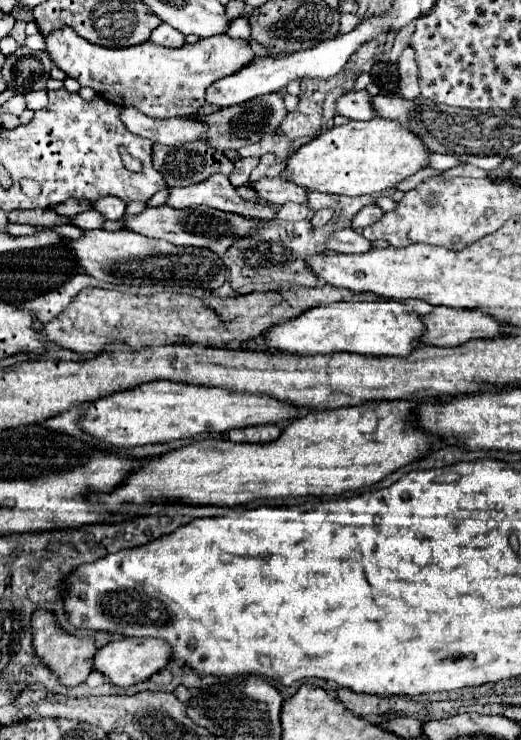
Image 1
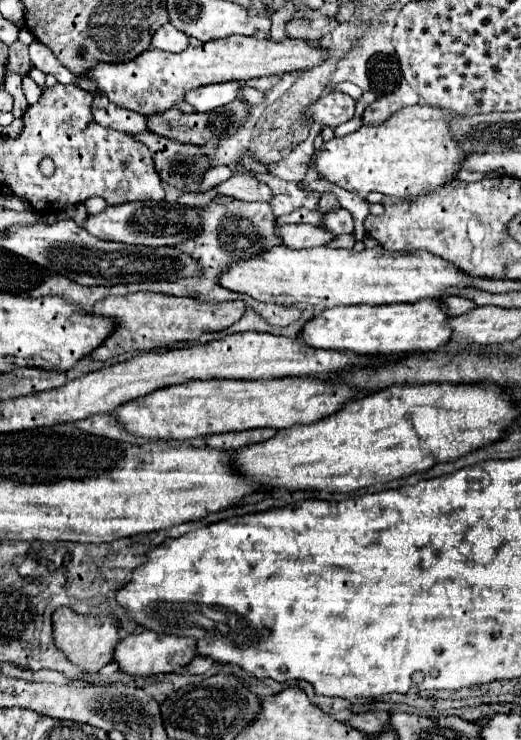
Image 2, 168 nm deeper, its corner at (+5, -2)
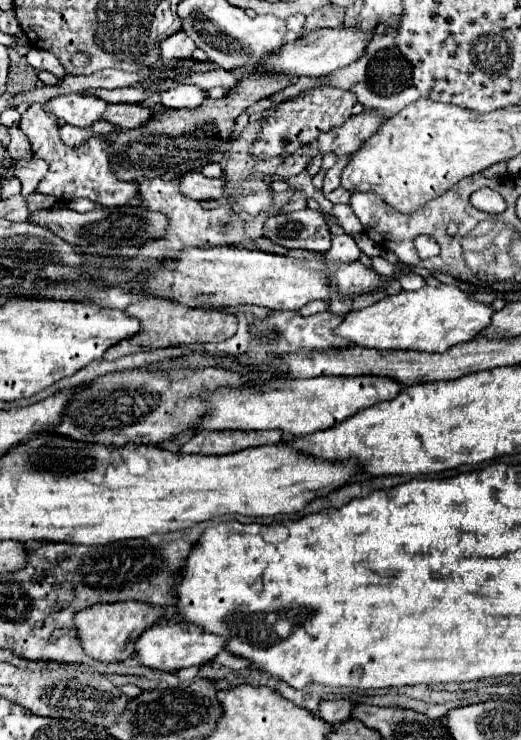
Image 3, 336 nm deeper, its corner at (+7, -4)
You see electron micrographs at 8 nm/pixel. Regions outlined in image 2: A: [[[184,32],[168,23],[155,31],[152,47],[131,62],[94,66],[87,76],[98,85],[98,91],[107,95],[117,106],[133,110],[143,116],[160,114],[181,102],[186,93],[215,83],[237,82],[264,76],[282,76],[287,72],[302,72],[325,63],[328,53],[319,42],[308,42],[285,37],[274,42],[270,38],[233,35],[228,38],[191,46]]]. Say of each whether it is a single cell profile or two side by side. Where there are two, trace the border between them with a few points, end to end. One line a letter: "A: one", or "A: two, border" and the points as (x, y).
A: two, border (190, 45), (177, 52), (151, 48)

